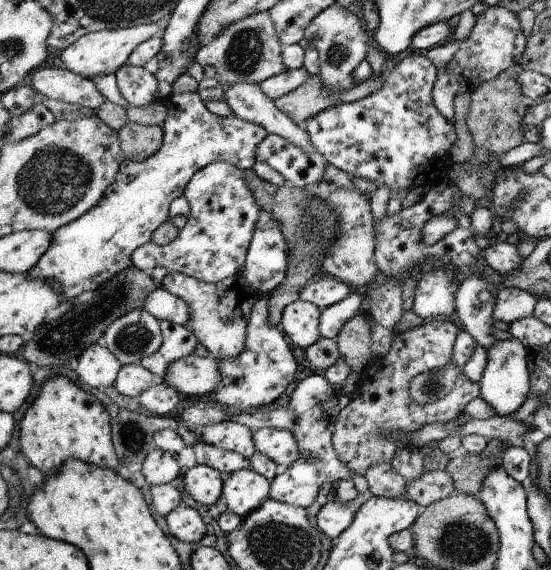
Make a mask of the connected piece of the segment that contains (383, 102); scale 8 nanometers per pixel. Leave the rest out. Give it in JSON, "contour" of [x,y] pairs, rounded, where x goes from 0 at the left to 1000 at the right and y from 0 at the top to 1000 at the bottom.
{"contour":[[[739,89],[721,100],[719,116],[702,123],[693,151],[677,163],[642,179],[615,181],[601,186],[552,216],[575,265],[593,286],[628,300],[639,312],[670,316],[684,330],[702,328],[708,347],[728,342],[735,347],[751,328],[786,330],[793,321],[804,321],[820,304],[815,282],[815,261],[829,251],[822,218],[800,202],[791,188],[789,170],[782,160],[797,139],[797,121],[771,93]]]}

